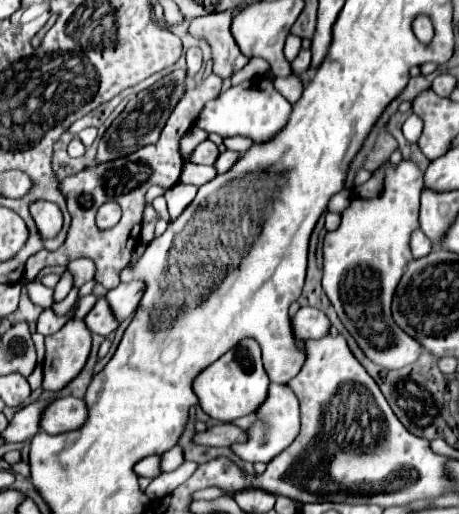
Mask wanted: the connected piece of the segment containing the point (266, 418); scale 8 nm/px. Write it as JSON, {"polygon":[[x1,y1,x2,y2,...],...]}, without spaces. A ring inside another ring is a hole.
{"polygon":[[270,385,270,393,266,401,262,403,262,409,258,409,258,421,248,429,250,439,246,445,234,445,232,451,244,459,244,461,272,461,278,453,282,453,298,435,300,429,300,417,298,417,298,399,294,391,288,385]]}

